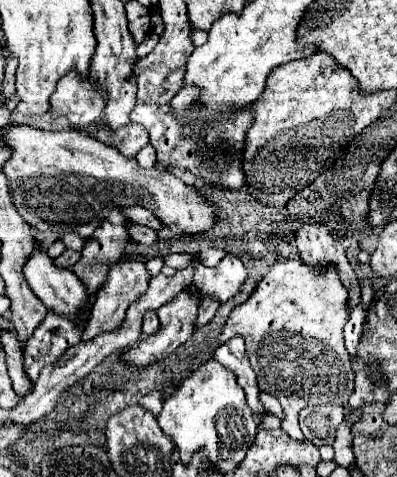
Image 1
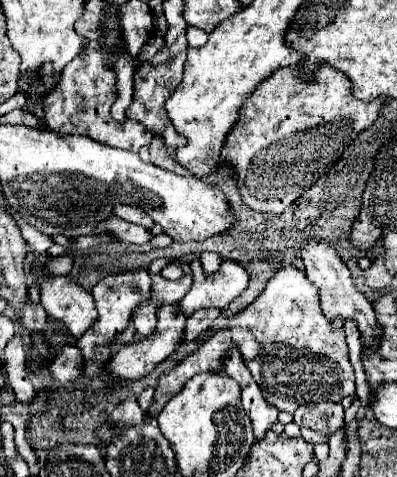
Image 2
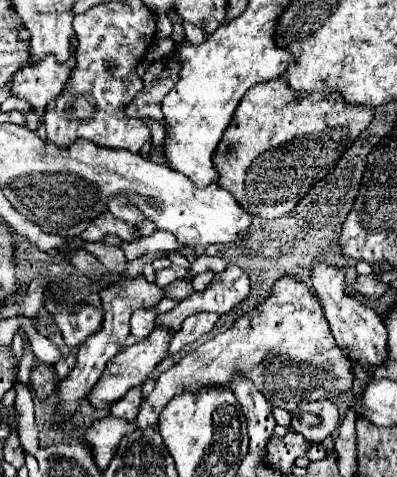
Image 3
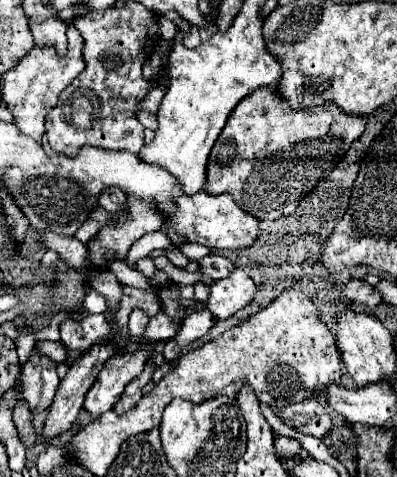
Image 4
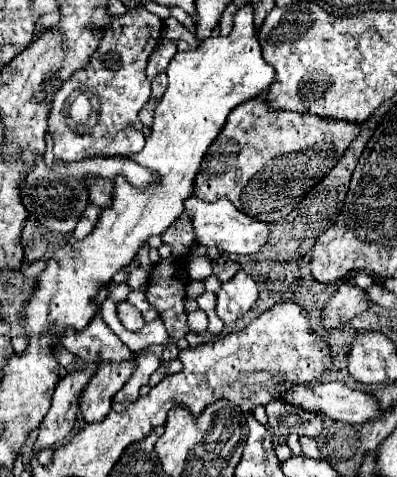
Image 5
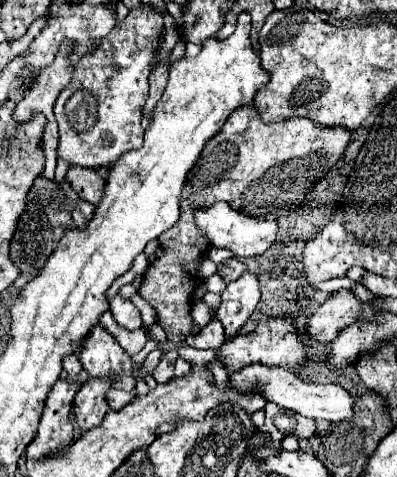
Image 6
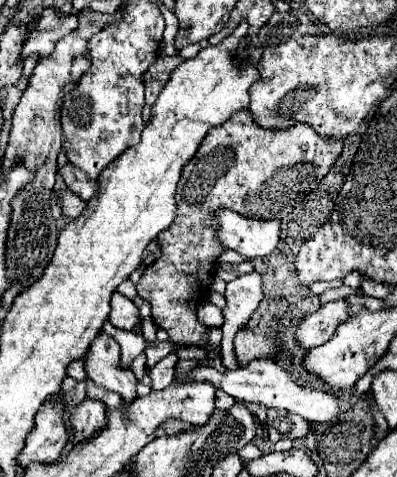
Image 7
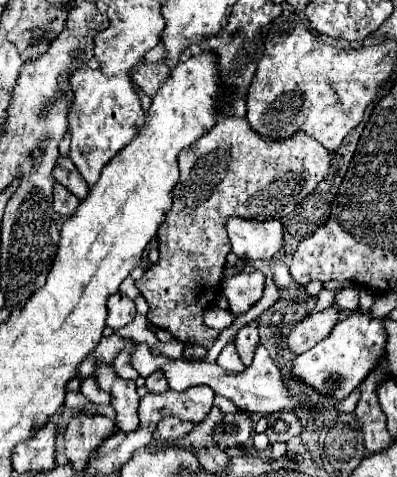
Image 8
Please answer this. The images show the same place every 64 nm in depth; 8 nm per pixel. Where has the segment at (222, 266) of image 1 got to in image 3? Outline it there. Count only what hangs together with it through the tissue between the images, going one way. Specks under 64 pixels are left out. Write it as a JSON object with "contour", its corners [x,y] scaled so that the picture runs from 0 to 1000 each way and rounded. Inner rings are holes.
{"contour":[[[574,553],[564,570],[544,574],[534,595],[514,612],[484,612],[438,650],[393,667],[393,679],[418,679],[423,688],[453,688],[463,667],[494,654],[579,654],[599,633],[630,616],[630,583],[589,553]]]}

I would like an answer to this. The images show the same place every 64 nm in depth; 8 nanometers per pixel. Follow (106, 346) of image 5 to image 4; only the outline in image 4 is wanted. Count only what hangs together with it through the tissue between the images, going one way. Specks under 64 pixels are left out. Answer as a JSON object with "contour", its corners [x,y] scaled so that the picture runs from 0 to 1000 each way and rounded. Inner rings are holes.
{"contour":[[[207,658],[202,671],[166,667],[151,679],[151,713],[171,734],[217,738],[232,721],[282,709],[262,658]]]}

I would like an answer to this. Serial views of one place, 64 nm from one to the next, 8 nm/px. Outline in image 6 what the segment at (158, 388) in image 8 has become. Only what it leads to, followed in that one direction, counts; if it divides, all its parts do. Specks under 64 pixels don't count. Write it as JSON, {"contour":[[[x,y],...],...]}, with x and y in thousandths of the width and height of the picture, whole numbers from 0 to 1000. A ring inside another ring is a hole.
{"contour":[[[443,734],[413,738],[403,763],[393,767],[393,780],[383,780],[383,788],[393,792],[398,805],[413,805],[423,792],[438,788],[438,755],[443,755],[443,751],[448,751],[448,746],[443,746]]]}

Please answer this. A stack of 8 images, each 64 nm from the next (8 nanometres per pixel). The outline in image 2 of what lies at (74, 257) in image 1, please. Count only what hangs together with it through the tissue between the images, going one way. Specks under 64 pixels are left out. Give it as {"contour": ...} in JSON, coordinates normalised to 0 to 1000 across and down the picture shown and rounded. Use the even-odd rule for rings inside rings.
{"contour":[[[161,532],[161,537],[146,537],[146,541],[126,541],[116,549],[116,558],[126,562],[131,574],[171,574],[186,558],[186,537],[181,532]]]}

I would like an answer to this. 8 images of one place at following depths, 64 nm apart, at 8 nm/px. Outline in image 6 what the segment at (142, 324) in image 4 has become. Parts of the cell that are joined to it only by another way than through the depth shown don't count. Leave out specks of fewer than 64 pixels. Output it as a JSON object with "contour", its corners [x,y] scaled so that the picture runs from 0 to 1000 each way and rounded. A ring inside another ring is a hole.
{"contour":[[[287,621],[277,629],[277,650],[282,650],[292,675],[302,683],[312,683],[317,692],[348,692],[358,683],[353,654],[343,650],[343,642],[327,629],[312,629],[302,621]]]}

